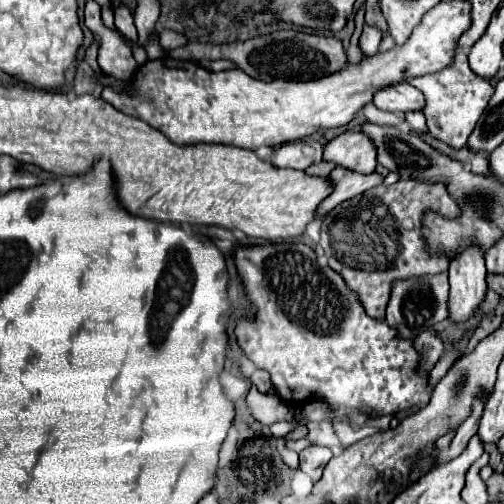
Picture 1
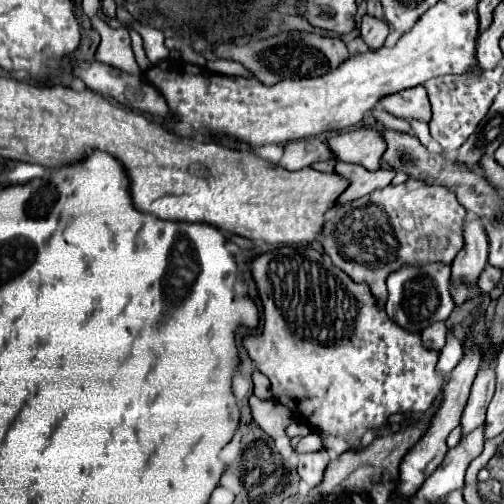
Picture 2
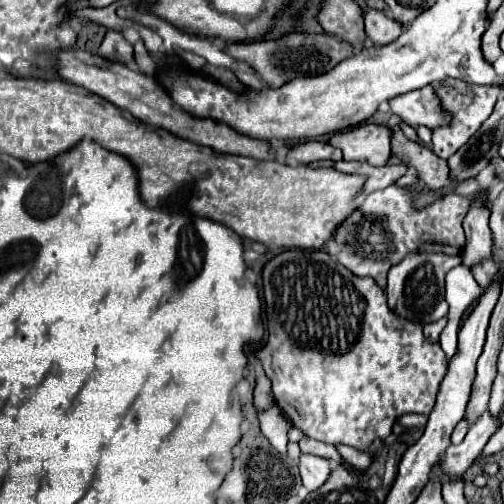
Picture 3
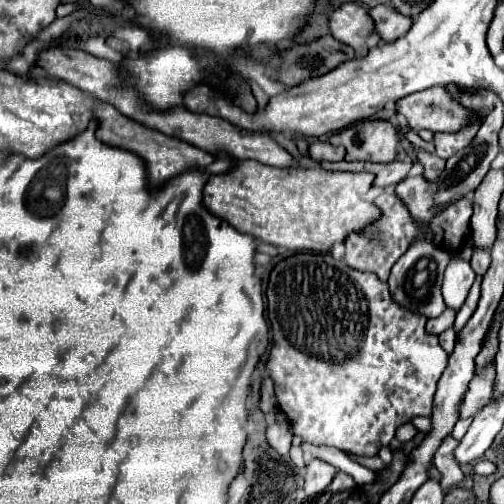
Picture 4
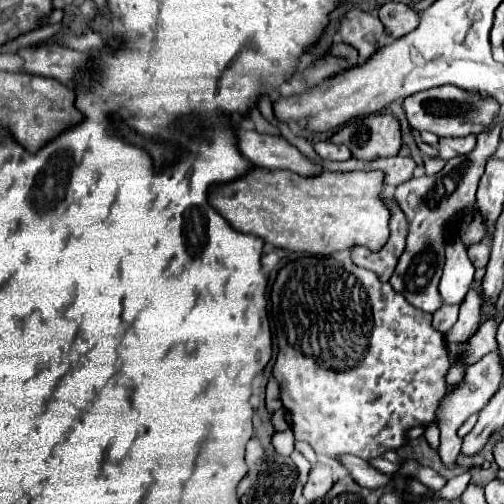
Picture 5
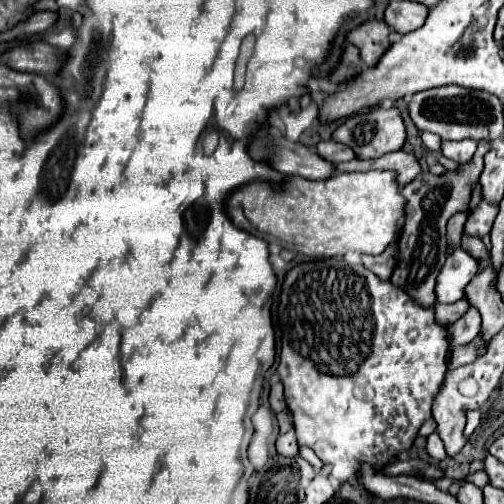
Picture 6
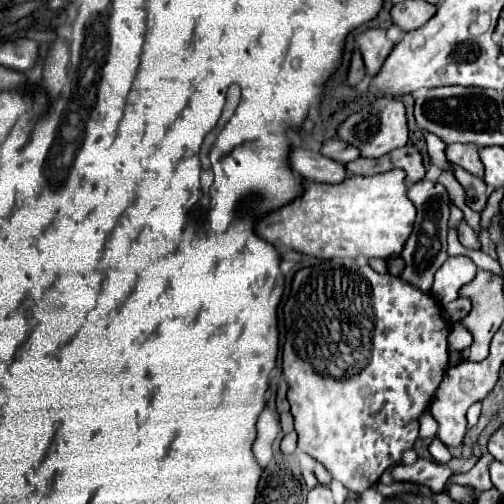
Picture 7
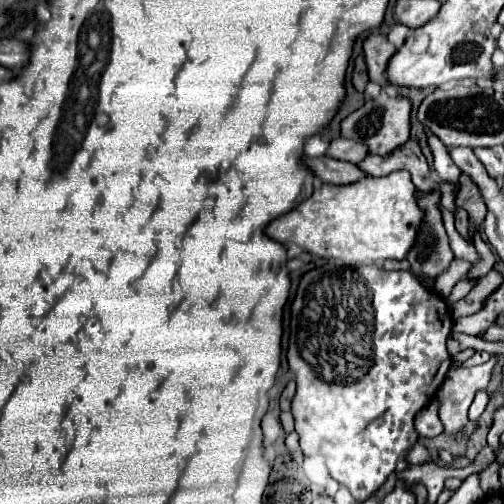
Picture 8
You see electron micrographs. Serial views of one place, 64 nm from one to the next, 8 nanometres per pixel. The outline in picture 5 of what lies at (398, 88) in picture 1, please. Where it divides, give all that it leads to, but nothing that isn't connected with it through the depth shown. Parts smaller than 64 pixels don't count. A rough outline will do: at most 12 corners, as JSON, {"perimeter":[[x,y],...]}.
{"perimeter":[[440,86],[402,108],[416,132],[468,136],[490,128],[500,104]]}

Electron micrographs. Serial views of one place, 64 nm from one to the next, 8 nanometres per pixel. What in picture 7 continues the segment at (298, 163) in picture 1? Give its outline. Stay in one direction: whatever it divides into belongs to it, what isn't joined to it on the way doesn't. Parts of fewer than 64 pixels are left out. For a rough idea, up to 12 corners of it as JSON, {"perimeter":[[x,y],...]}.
{"perimeter":[[338,140],[324,142],[320,152],[342,162],[352,162],[360,156],[358,148]]}

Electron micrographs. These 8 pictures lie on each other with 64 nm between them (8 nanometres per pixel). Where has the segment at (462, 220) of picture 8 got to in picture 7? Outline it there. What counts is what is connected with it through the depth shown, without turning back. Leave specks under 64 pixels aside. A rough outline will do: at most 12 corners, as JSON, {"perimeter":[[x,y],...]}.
{"perimeter":[[466,222],[458,226],[464,248],[482,248],[476,232]]}

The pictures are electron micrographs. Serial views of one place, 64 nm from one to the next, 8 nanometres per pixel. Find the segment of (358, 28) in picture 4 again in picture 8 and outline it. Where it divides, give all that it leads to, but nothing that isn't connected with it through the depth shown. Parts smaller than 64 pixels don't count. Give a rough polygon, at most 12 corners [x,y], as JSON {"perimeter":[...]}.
{"perimeter":[[370,34],[364,44],[368,76],[386,82],[386,64],[396,52],[386,34]]}

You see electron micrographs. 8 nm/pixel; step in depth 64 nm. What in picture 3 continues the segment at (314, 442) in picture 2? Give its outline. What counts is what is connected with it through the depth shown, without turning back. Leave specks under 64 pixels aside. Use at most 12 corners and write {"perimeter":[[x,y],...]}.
{"perimeter":[[308,436],[300,440],[304,454],[318,454],[344,464],[334,446],[312,440]]}

